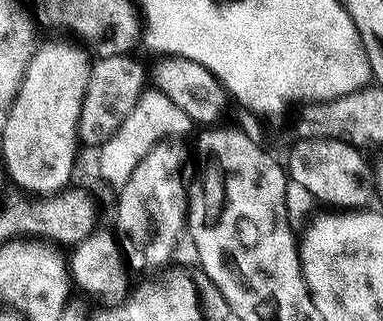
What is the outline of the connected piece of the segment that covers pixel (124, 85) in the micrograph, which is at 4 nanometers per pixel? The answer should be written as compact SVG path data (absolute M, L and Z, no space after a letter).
M128 55L107 57L93 64L90 71L90 82L80 107L78 120L78 139L83 146L97 151L117 131L120 122L133 109L141 95L144 84L138 70L132 70L133 58Z

